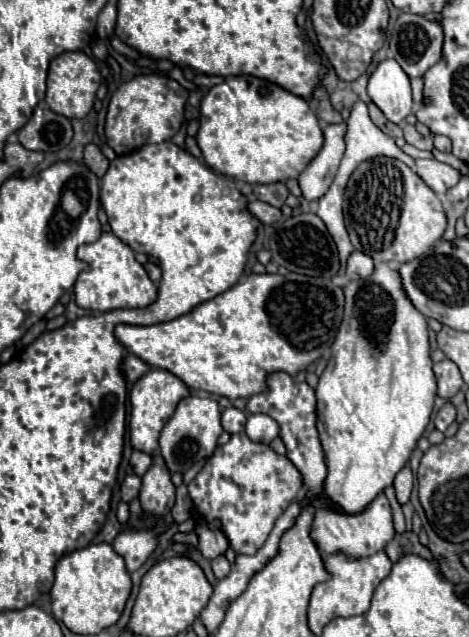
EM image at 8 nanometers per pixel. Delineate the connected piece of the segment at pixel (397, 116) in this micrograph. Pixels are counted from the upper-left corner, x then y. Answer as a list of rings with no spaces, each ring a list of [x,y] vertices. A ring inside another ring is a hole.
[[[383,59],[375,67],[369,75],[367,93],[393,123],[401,123],[413,111],[409,77],[395,59]]]

